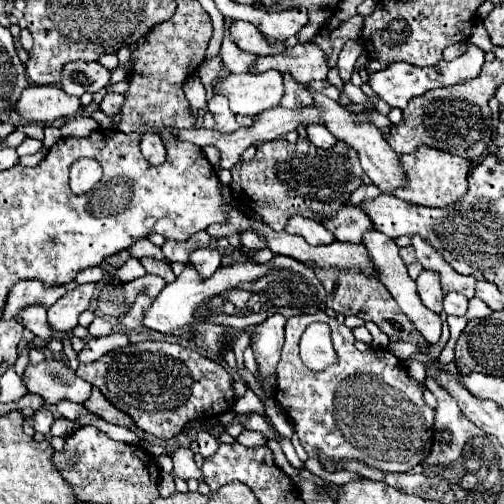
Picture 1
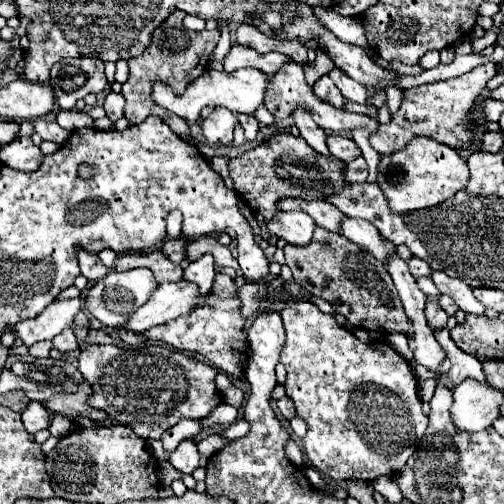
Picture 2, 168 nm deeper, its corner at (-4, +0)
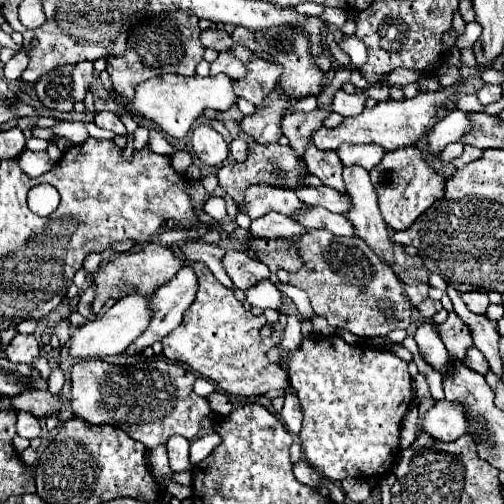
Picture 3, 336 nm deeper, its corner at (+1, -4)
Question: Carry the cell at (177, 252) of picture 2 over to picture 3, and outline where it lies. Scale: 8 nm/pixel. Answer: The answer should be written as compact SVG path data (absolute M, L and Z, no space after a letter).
M186 242L184 246L180 246L184 256L192 262L202 262L206 264L212 274L230 290L236 290L236 286L232 284L232 280L228 278L224 266L222 266L222 256L226 254L226 250L222 250L220 246L214 246L214 244L206 244L206 242Z

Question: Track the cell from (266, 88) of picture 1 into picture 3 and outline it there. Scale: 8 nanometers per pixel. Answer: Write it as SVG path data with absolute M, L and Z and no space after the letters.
M100 74L100 82L104 86L104 90L108 94L114 94L116 100L126 108L128 114L132 116L142 116L144 120L152 122L156 128L160 128L168 138L184 138L188 134L188 130L192 128L194 120L198 116L202 116L202 112L206 108L216 108L216 110L228 110L232 104L236 104L236 94L234 94L234 80L228 78L226 74L218 74L218 76L178 76L178 74L162 74L156 78L150 78L142 84L138 84L134 88L134 98L126 100L124 96L120 96L114 86L110 76L104 78Z

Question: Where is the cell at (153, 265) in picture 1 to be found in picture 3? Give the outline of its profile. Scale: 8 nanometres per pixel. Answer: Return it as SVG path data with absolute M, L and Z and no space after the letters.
M160 242L142 244L142 246L140 246L138 250L134 250L134 252L126 252L126 254L118 254L118 256L110 258L110 260L94 274L94 286L96 286L94 314L98 314L100 308L102 308L108 300L120 300L120 298L126 298L126 296L130 296L130 294L152 296L162 284L170 282L180 268L182 268L182 266L180 266L178 258L170 252L170 248L162 246Z

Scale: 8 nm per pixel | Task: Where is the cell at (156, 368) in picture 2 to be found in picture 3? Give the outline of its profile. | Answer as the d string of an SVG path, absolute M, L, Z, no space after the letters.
M80 360L72 368L72 410L76 416L84 418L90 424L112 424L122 428L128 436L142 442L148 450L164 444L170 436L178 434L192 440L200 432L200 420L210 414L206 398L196 396L192 384L196 376L180 368L180 364L170 360L144 360L136 366L116 366L102 360Z

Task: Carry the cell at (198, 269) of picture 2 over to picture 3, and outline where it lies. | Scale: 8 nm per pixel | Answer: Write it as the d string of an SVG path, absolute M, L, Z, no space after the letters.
M182 268L168 284L160 286L154 292L154 316L146 332L142 332L142 336L138 336L138 340L134 340L124 350L124 354L128 356L142 354L142 350L148 348L152 342L170 334L182 322L184 310L190 308L190 304L194 302L196 288L198 278L192 268Z

